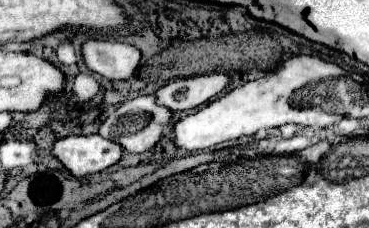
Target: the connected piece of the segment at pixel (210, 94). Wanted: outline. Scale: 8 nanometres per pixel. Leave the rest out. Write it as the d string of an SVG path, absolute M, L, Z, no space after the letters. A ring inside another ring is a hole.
M223 73L173 79L155 91L155 101L157 105L163 105L171 111L195 109L221 93L229 85L229 81L231 79Z

